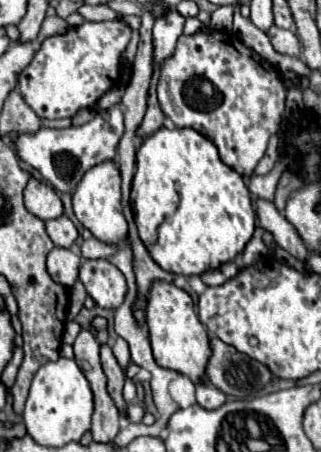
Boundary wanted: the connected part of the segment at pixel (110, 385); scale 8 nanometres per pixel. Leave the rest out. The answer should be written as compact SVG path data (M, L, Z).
M101 346L101 364L103 364L103 372L107 376L107 392L115 402L115 408L119 410L121 418L127 418L125 414L125 400L123 400L123 370L119 368L113 352L109 346Z

